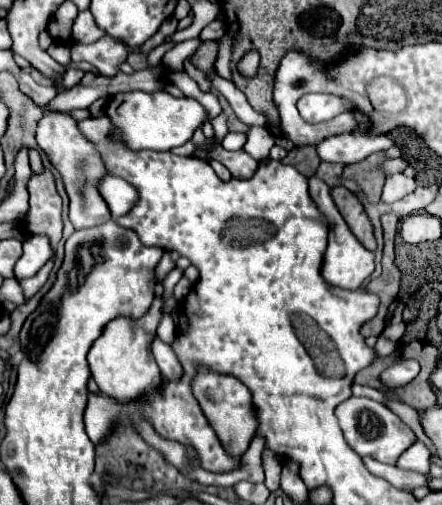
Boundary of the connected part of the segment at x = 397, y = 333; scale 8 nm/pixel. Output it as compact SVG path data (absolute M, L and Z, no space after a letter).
M404 322L399 324L391 324L384 329L382 335L388 339L391 339L391 341L395 341L395 343L399 343L405 332L405 329L406 324Z

